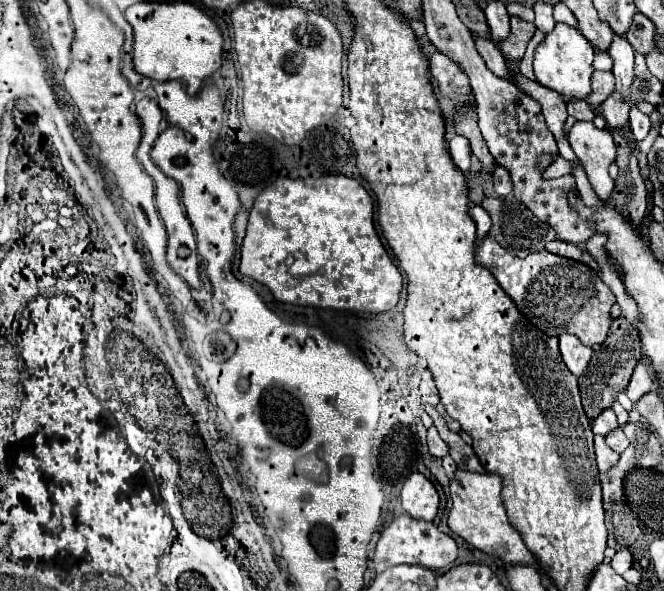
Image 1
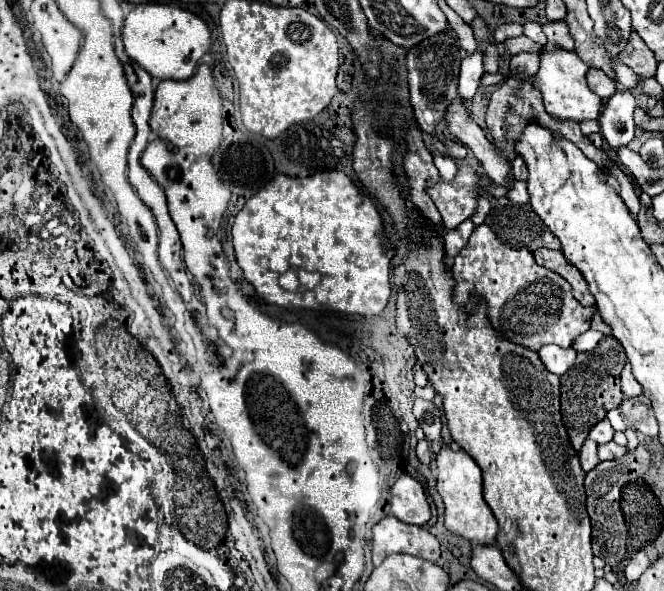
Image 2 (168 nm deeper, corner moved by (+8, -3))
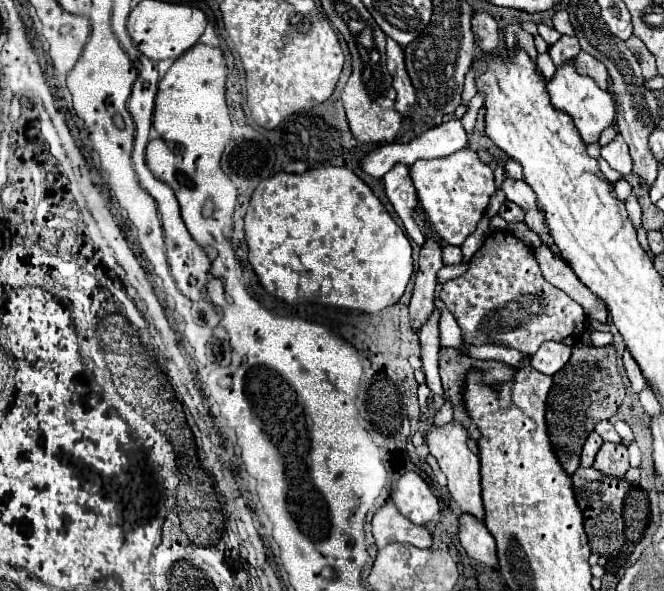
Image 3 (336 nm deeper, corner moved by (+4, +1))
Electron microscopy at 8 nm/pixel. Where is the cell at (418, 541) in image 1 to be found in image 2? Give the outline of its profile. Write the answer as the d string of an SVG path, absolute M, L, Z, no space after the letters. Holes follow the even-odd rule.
M386 515L372 529L372 563L378 567L388 555L408 553L436 563L440 559L440 543L424 527L406 525L394 515Z

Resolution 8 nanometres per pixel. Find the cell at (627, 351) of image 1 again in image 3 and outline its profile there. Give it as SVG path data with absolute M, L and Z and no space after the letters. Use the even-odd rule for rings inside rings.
M576 343L572 347L572 357L554 375L554 383L546 399L546 429L554 453L568 475L580 467L580 451L586 435L596 427L596 423L610 419L624 399L624 383L616 365L614 345L590 347Z

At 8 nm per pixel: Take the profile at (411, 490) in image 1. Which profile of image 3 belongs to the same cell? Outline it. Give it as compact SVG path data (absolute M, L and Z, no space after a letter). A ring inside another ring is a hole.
M408 471L400 477L396 485L394 503L398 511L416 525L426 525L428 521L436 519L440 511L438 499L434 497L426 481L414 471Z

